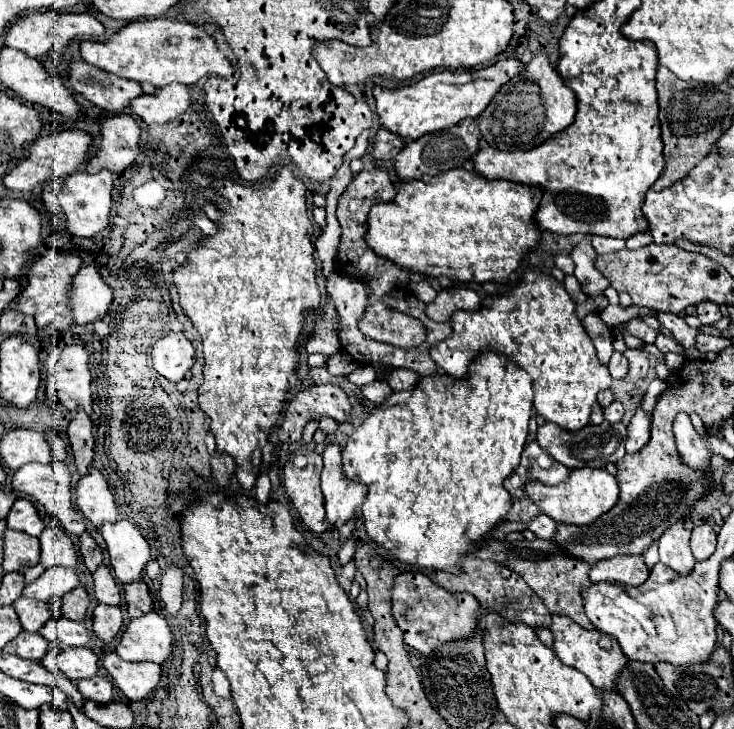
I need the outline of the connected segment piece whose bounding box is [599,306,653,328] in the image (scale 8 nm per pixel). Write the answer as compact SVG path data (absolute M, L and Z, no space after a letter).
M607 306L603 312L599 312L601 320L603 320L609 328L619 328L621 324L629 322L631 318L637 318L639 314L653 316L653 312L651 312L649 308L639 308L639 306L629 306L629 308L621 308L621 306Z

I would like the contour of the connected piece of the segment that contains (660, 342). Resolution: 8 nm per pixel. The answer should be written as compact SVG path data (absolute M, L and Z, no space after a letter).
M659 334L657 340L655 340L655 346L659 348L659 352L667 354L667 352L677 352L677 354L683 354L683 348L675 342L673 336L665 336L665 334Z

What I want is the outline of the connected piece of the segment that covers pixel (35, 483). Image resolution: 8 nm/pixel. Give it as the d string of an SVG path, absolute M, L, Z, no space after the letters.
M25 464L25 466L21 466L21 468L13 474L13 482L11 482L11 484L13 484L13 488L15 488L17 492L23 492L23 494L27 494L29 498L33 498L35 502L43 504L45 510L47 510L53 518L57 518L57 522L63 526L65 532L75 534L75 536L81 536L81 534L85 532L85 520L83 520L83 516L77 512L77 508L75 508L75 504L73 504L73 496L71 496L71 474L69 474L67 466L65 466L65 486L61 486L61 484L55 482L51 464Z

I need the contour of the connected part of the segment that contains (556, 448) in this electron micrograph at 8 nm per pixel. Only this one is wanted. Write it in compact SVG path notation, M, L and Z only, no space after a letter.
M603 422L599 426L587 424L581 430L575 432L567 432L563 428L559 428L557 424L545 424L539 426L537 430L537 442L539 446L549 452L559 464L569 466L569 468L581 468L581 466L589 466L589 468L603 468L605 464L613 462L617 464L623 456L625 456L625 442L627 442L627 426L625 424L611 424L611 422Z

